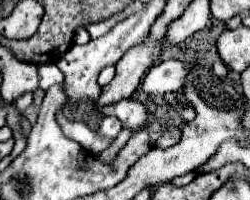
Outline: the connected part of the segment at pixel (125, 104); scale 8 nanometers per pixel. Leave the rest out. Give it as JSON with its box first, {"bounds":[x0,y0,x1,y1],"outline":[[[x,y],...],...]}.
{"bounds":[99,99,147,131],"outline":[[[121,99],[109,107],[101,107],[99,109],[101,115],[113,115],[117,117],[123,127],[129,127],[131,131],[137,131],[145,125],[147,121],[147,109],[143,103],[135,101],[135,99]]]}

